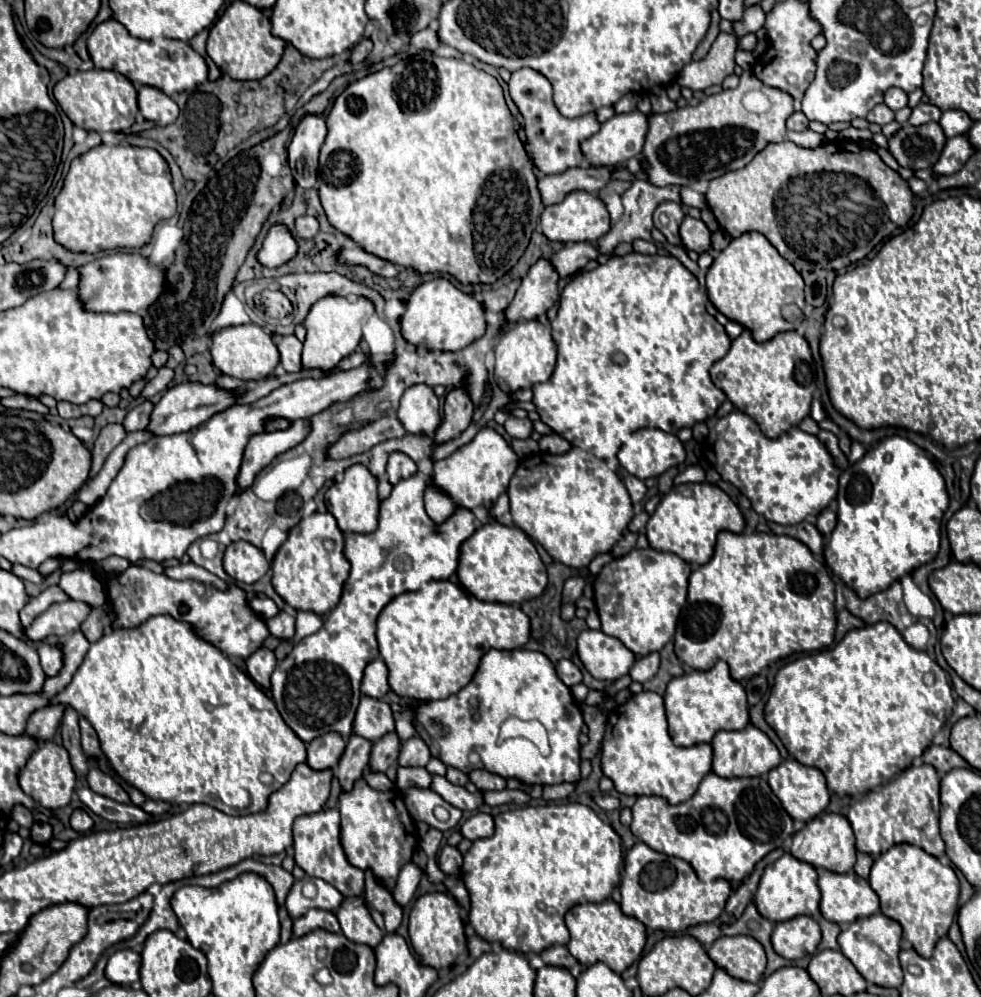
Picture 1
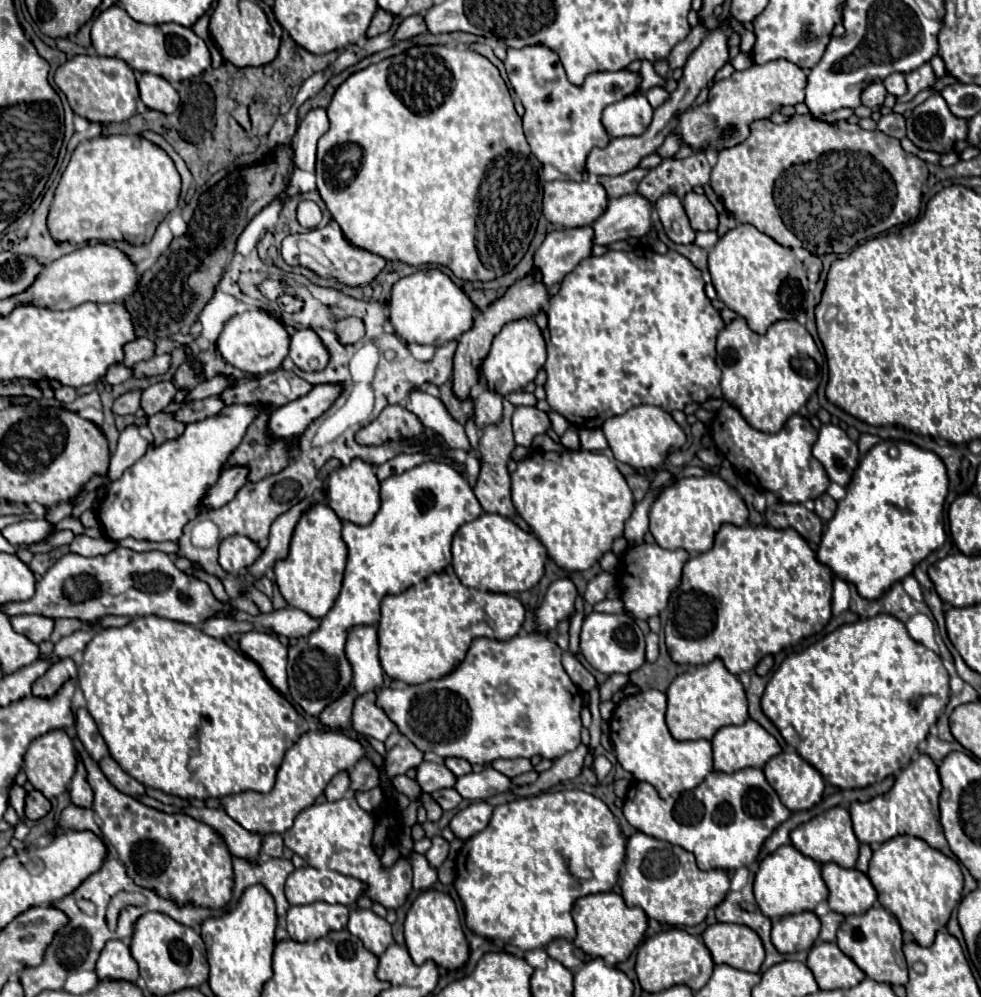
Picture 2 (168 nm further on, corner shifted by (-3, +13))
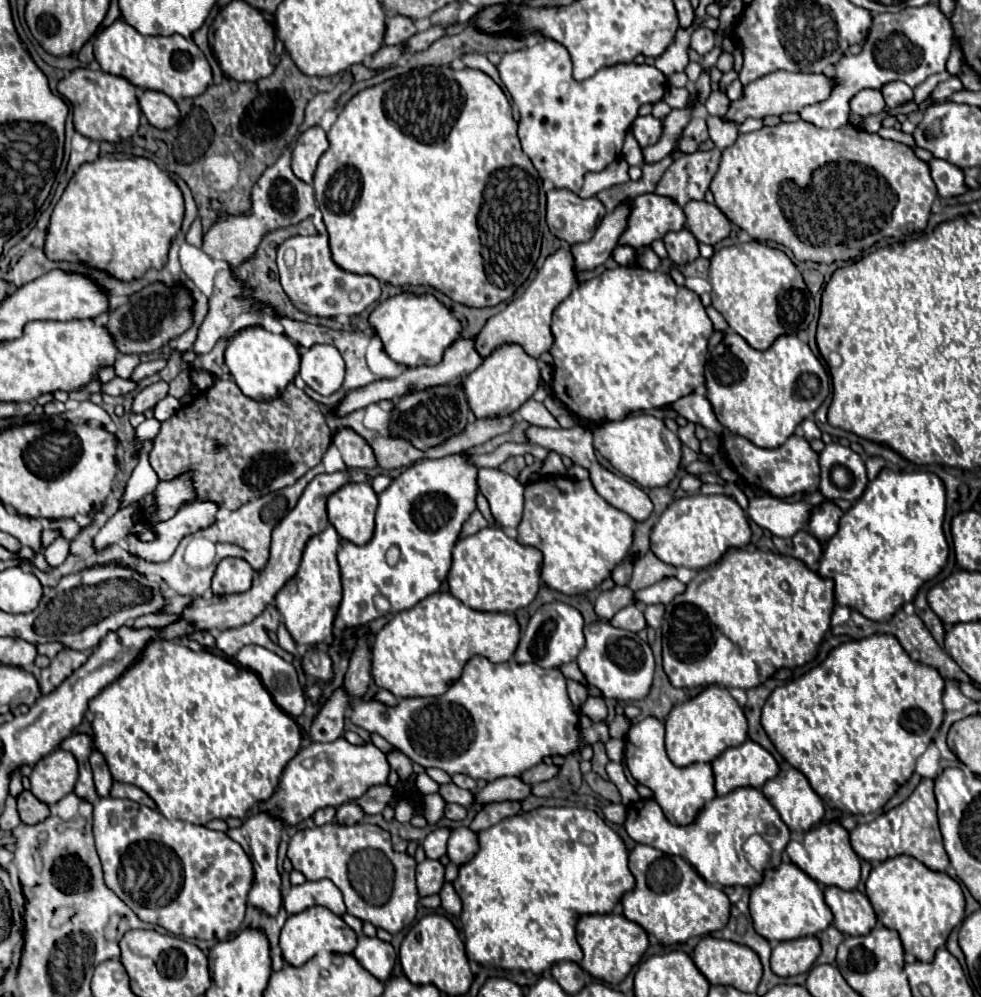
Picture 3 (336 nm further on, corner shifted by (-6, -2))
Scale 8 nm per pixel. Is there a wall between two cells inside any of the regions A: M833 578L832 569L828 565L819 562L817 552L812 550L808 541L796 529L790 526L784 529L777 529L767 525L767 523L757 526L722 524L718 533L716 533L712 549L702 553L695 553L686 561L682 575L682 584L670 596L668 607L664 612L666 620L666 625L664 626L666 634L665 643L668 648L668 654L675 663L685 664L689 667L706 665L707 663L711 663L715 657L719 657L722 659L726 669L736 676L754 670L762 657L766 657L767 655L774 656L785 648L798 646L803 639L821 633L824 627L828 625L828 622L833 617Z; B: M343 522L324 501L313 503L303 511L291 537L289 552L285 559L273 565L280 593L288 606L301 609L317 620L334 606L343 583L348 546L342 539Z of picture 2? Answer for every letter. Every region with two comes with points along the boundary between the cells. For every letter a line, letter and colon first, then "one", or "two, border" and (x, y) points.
A: one
B: one

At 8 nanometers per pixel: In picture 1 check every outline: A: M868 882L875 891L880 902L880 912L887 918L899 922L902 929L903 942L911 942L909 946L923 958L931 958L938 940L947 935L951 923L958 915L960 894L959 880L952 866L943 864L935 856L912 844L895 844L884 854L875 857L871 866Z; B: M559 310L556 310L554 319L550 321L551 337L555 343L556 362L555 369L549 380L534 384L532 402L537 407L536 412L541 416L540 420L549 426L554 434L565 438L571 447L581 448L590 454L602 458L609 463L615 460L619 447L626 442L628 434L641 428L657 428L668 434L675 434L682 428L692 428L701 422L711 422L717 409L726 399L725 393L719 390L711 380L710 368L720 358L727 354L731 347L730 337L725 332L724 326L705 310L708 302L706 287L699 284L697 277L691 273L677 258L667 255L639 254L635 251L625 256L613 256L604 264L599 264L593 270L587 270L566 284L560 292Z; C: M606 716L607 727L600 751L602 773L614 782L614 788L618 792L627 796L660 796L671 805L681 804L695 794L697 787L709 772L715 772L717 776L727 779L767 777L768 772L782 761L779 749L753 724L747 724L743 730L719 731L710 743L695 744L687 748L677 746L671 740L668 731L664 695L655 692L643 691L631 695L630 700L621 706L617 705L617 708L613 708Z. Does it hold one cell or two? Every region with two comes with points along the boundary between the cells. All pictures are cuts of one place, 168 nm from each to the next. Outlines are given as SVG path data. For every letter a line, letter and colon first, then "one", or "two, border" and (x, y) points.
A: one
B: one
C: two, border (710, 743), (709, 745), (712, 749), (712, 771)

